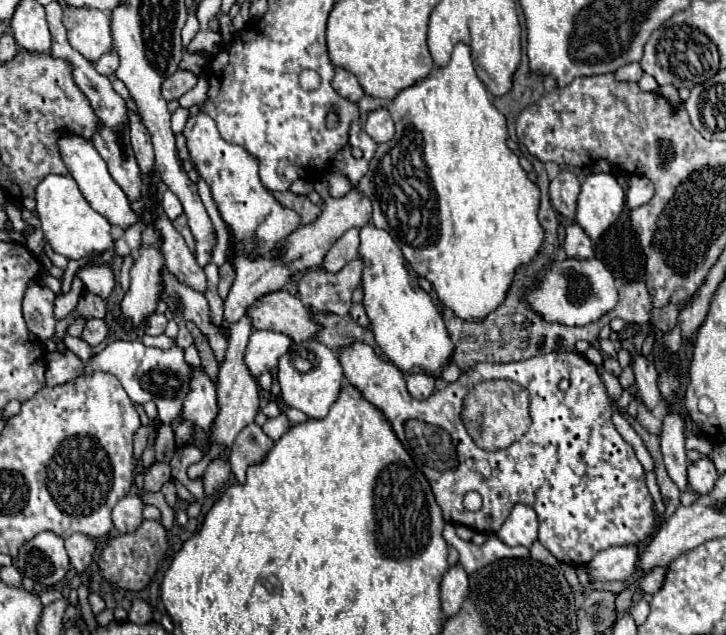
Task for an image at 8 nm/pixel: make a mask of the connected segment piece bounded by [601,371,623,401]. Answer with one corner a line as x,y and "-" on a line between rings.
606,371
601,374
601,378
606,387
608,395
617,401
623,393
623,388
620,385
618,378

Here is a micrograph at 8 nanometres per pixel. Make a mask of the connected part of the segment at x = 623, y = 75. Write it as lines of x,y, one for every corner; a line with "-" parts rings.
629,63
629,65
619,67
613,75
621,83
637,83
643,77
643,69
641,69
639,63

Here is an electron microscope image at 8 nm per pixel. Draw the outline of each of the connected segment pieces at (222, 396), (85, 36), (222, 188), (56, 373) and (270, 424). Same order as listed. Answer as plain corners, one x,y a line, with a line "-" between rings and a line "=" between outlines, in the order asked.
243,315
239,321
231,323
229,325
229,349
227,349
227,355
225,355
225,361
219,369
219,387
217,387
217,399
219,399
219,415
213,423
213,429
211,429
211,439
219,441
219,443
225,443
227,445
227,451
231,449
233,445
233,439
237,437
237,433
253,423
257,411
259,411
259,383
257,379
251,375
243,355
245,355
245,349
249,345
249,337
253,333
253,325
251,325
251,317
249,315
=
65,7
63,25
71,47
85,59
97,61
103,53
111,51
109,17
103,11
=
199,111
197,115
191,115
187,119
183,135
187,139
191,161
195,163
195,169
205,179
205,183
211,187
219,213
223,221
231,227
235,239
239,239
259,257
269,255
273,251
279,253
285,237
299,227
299,215
295,211
281,207
273,199
273,195
261,185
257,175
257,161
251,155
247,155
243,147
223,141
215,127
215,121
207,113
=
69,349
49,353
45,357
45,363
47,363
47,369
45,369
47,387
55,387
55,385
61,385
61,383
67,383
67,381
79,377
85,367
83,361
=
281,413
281,415
275,417
275,419
267,419
267,423
263,425
263,431
265,431
273,441
277,441
277,439
281,439
281,435
283,435
289,427
291,427
289,417
287,417
285,413

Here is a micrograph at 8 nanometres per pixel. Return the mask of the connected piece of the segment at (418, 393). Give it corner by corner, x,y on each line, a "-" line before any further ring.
413,371
407,375
407,389
415,399
427,399
437,387
437,379
425,371

